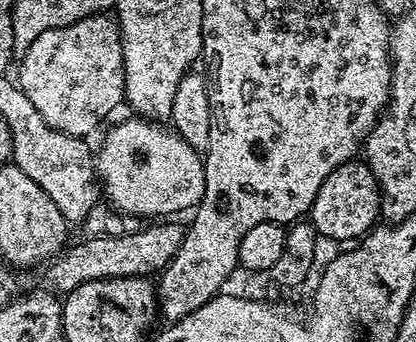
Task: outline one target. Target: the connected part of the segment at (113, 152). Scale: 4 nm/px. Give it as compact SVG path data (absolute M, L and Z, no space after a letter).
M128 116L125 122L120 122L104 138L100 150L95 151L96 172L98 181L106 198L112 201L116 210L124 214L137 214L144 220L160 220L165 216L176 216L179 210L191 211L199 206L204 189L204 160L201 151L190 148L186 140L182 140L175 130L156 120L139 116Z

